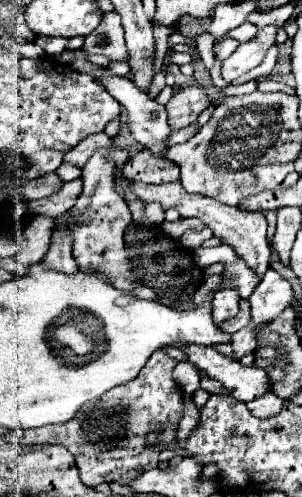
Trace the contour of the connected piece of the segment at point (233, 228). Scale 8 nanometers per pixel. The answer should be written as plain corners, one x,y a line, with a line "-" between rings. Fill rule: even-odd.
128,181
130,189
138,195
138,199
142,199
144,203
152,203
152,201
160,201
164,207
176,207
180,211
182,217
198,217
202,219
216,237
224,239
224,243
232,245
232,249
246,261
246,265
262,279
262,275
268,271
268,261
270,261
270,245
266,241
266,217
262,213
242,213
238,207
224,207
222,203
216,201
208,201
206,197
200,195
190,195
184,191
184,187
180,183
168,183
168,185
144,185
144,183
136,183
136,181

